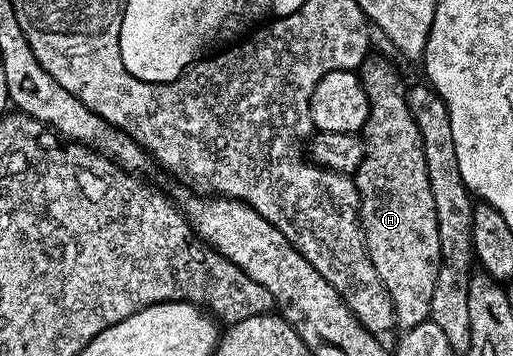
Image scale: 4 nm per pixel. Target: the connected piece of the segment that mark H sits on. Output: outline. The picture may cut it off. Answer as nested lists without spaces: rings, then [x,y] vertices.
[[[371,54],[359,65],[357,75],[360,82],[363,84],[365,94],[369,98],[369,114],[367,115],[367,121],[361,133],[363,138],[363,157],[361,158],[361,166],[353,173],[353,179],[359,191],[359,227],[363,229],[363,241],[367,247],[369,258],[373,262],[373,266],[377,270],[381,282],[387,287],[387,293],[395,307],[395,319],[398,327],[406,330],[417,326],[421,322],[425,322],[429,318],[433,288],[437,283],[438,268],[442,258],[441,239],[438,238],[437,207],[434,205],[433,192],[430,190],[429,170],[426,169],[422,134],[418,129],[417,122],[413,118],[413,114],[410,113],[410,108],[407,105],[405,83],[403,84],[402,78],[399,77],[398,70],[395,69],[389,61],[382,60],[381,57]]]

